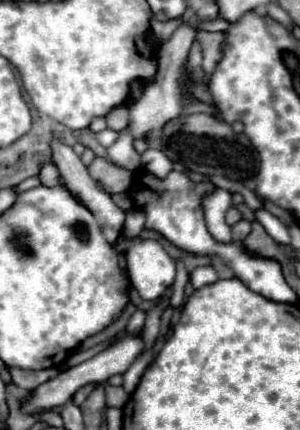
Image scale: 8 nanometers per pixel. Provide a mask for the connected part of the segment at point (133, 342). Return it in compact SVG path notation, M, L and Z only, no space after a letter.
M127 334L127 336L121 338L117 344L113 344L111 348L107 348L107 350L103 350L103 352L99 352L99 354L93 356L91 360L87 360L87 362L79 364L79 366L73 366L73 368L69 368L69 370L63 370L57 378L53 378L53 380L49 380L49 382L37 386L35 390L31 390L29 396L21 402L21 412L23 412L23 414L37 414L37 412L43 412L43 410L51 410L51 408L63 406L65 402L71 400L71 396L73 396L79 388L83 388L83 386L87 386L87 384L93 384L93 382L105 382L107 378L111 378L111 376L115 376L115 374L125 374L127 368L133 364L133 360L139 356L141 348L143 348L141 338Z

